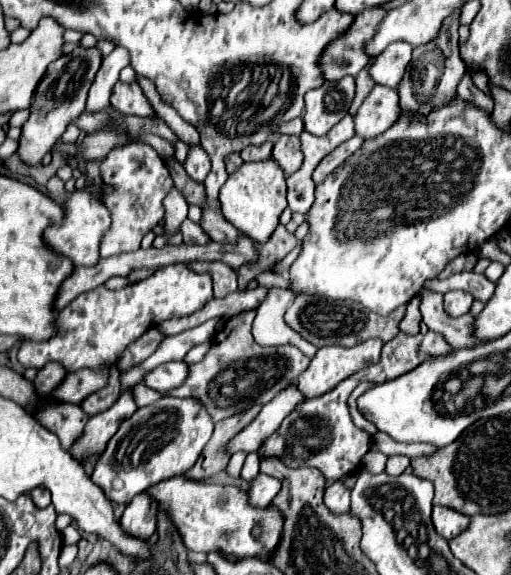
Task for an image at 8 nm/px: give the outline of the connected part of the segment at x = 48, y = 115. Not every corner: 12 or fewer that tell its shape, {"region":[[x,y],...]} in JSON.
{"region":[[98,49],[62,55],[40,79],[18,155],[40,165],[86,109]]}

